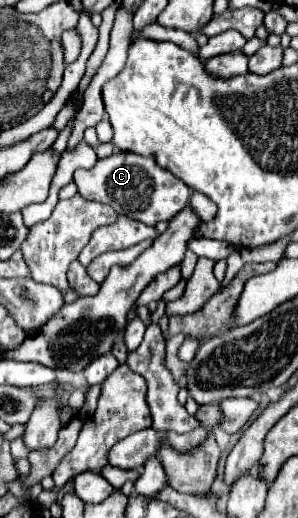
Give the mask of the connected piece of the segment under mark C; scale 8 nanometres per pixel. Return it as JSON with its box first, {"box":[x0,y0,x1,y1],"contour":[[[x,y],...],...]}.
{"box":[74,153,190,227],"contour":[[[134,153],[110,155],[96,161],[92,169],[78,169],[74,173],[74,183],[84,199],[106,203],[114,207],[116,213],[128,215],[152,227],[158,221],[170,221],[188,205],[190,199],[190,187],[186,187],[186,183],[182,183],[170,171],[158,167],[154,157],[142,157]]]}

